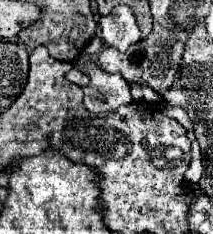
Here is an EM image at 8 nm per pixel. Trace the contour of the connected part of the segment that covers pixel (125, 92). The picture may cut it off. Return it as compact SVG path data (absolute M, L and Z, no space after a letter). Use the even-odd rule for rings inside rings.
M81 54L79 58L79 70L89 72L89 86L83 88L83 104L89 112L99 114L99 112L113 112L121 104L133 102L131 90L127 80L121 74L109 74L101 68L97 68L87 54Z

